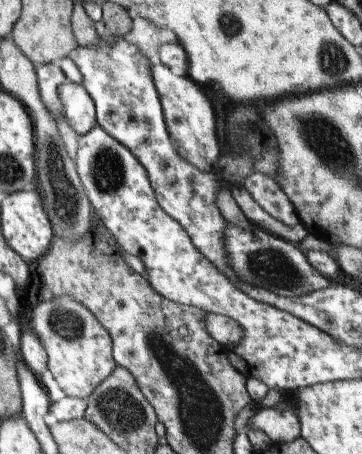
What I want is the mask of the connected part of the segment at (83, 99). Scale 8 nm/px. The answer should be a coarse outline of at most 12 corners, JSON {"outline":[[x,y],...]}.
{"outline":[[82,84],[58,88],[65,120],[78,138],[97,126]]}

